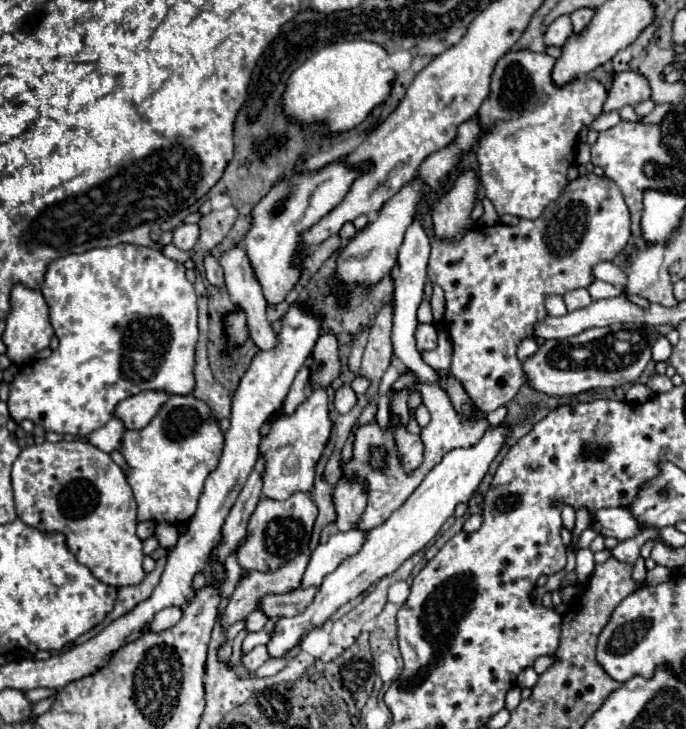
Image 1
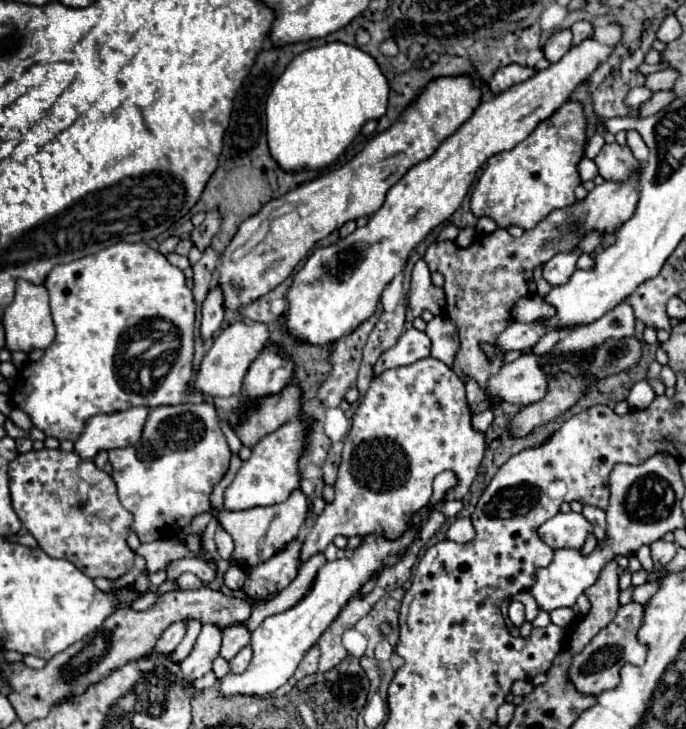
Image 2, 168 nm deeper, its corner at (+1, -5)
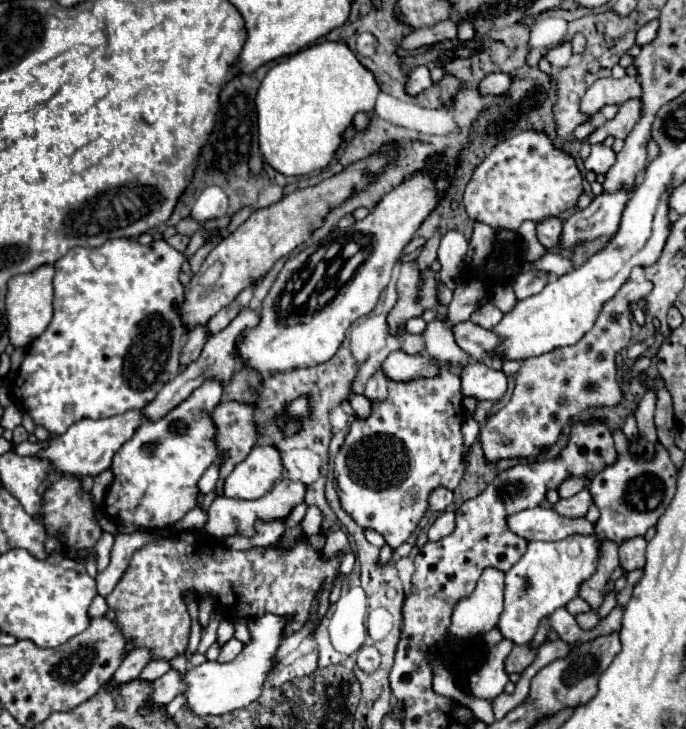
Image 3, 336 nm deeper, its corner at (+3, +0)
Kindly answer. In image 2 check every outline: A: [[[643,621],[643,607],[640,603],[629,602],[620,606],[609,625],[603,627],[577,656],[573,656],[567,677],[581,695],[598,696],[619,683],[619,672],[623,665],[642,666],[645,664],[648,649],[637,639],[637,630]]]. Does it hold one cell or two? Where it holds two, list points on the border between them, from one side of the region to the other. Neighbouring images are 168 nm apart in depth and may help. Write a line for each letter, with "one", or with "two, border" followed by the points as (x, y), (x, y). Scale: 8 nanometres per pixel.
A: one

